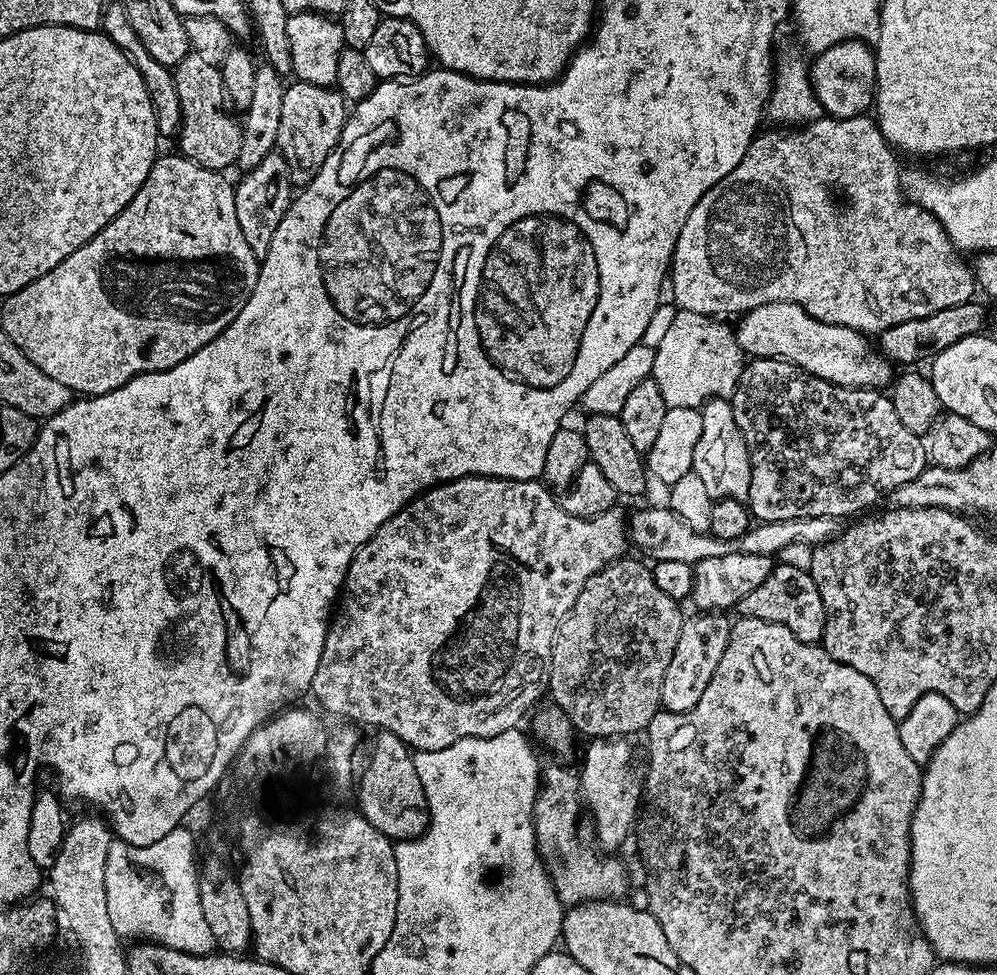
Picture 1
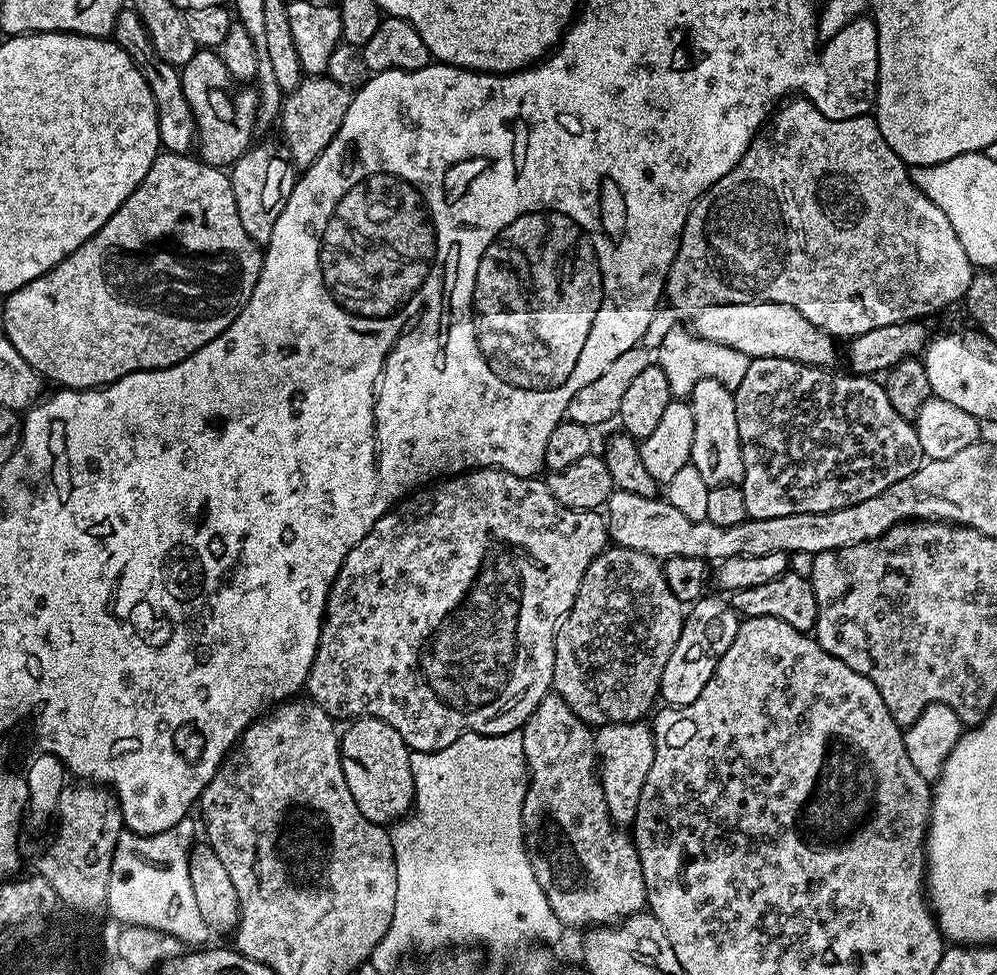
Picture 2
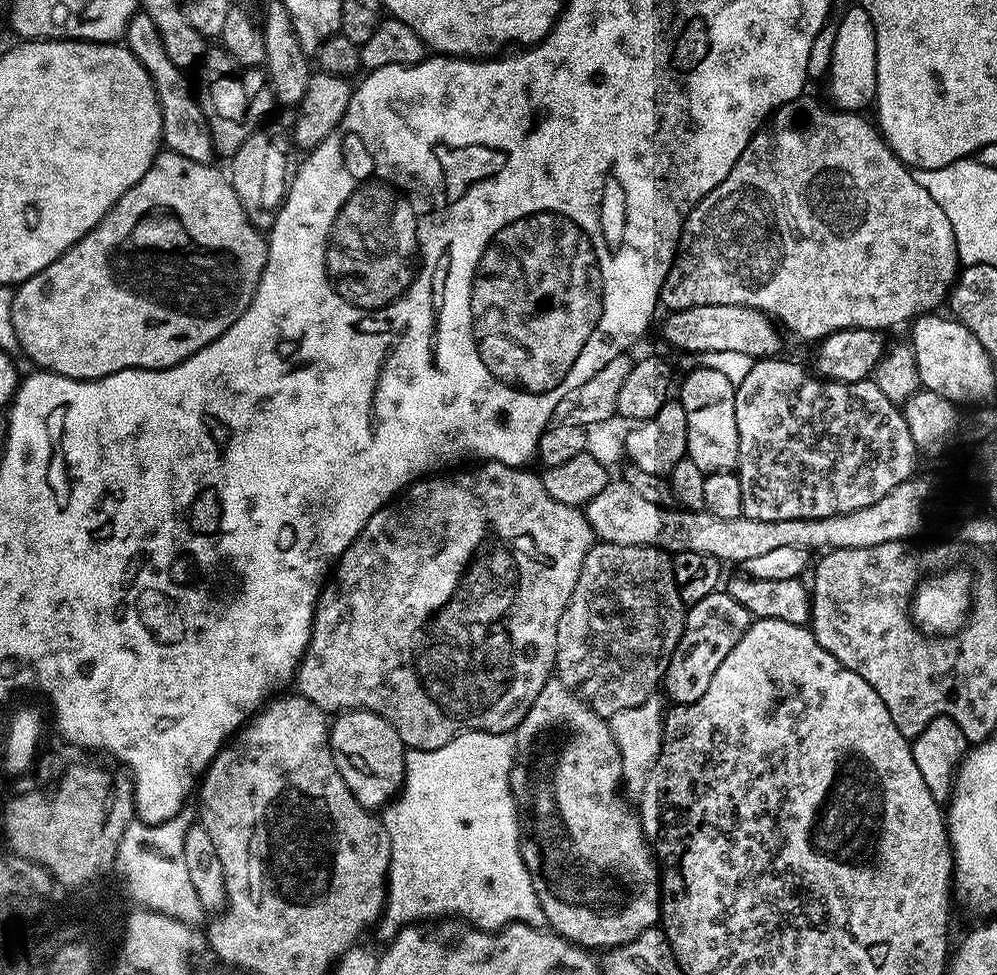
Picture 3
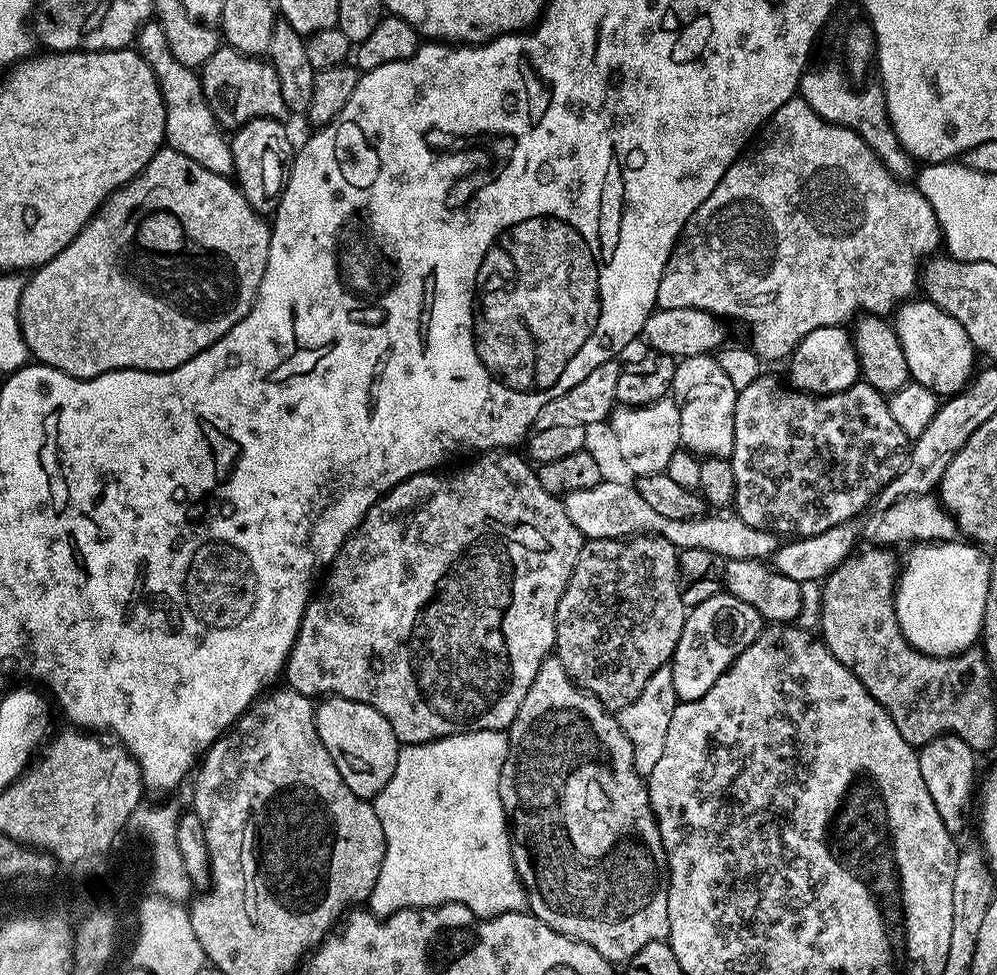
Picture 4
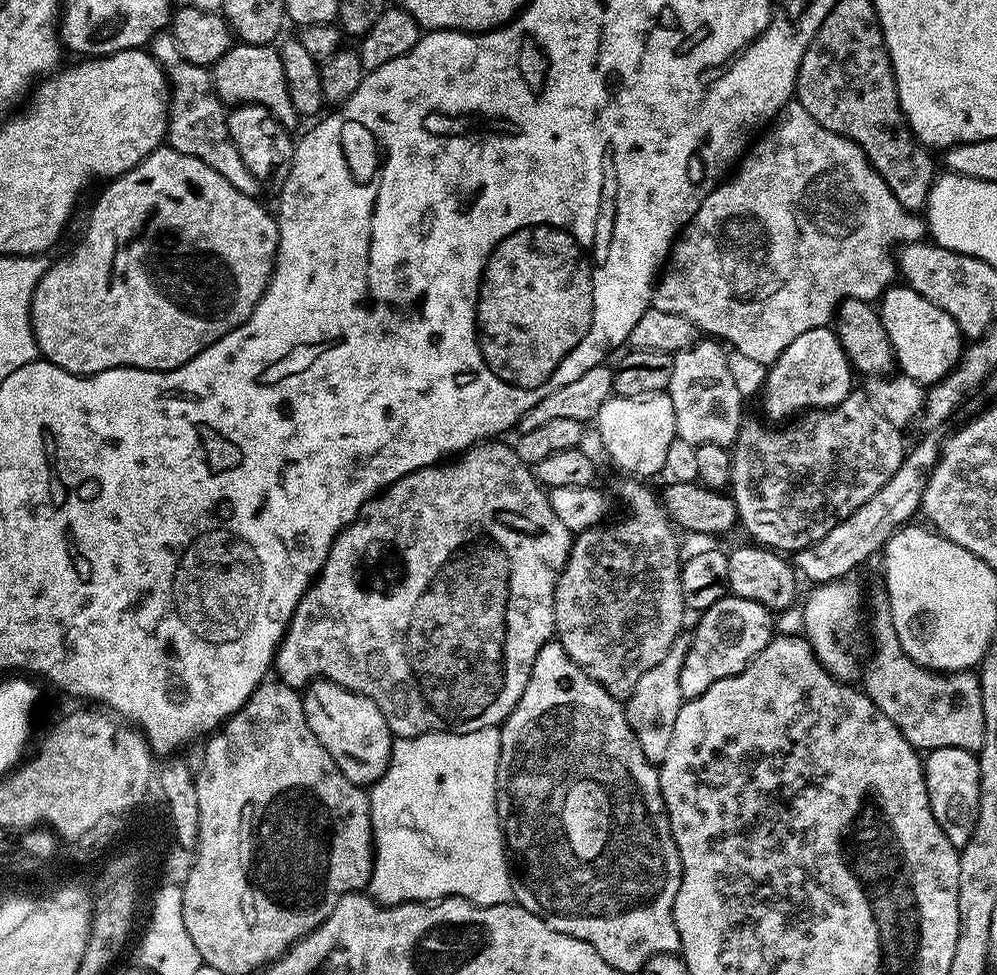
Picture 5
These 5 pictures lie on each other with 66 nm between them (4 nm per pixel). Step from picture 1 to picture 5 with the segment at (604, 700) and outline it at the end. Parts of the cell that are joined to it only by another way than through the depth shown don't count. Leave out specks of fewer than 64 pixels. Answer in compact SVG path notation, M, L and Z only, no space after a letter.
M624 478L624 481L617 486L616 492L620 495L621 502L628 507L629 516L624 516L621 520L614 521L615 519L613 519L611 522L598 524L594 528L588 528L573 539L568 561L558 578L556 593L554 594L554 614L556 615L555 639L559 640L562 647L566 650L566 654L570 654L572 661L591 680L598 682L608 693L617 698L631 696L634 686L638 686L638 678L642 678L642 674L646 674L646 670L651 670L654 666L658 666L658 662L662 662L662 658L666 658L670 646L682 635L683 628L680 627L683 626L684 614L686 615L682 582L680 581L682 555L680 556L680 544L676 541L675 534L677 535L677 533L668 519L668 513L664 510L661 497L657 493L655 496L644 484L647 483L640 478Z

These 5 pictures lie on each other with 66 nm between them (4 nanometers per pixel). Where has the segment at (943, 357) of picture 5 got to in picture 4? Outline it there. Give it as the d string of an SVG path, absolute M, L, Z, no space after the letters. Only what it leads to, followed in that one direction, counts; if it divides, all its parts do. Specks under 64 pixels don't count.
M912 298L896 309L894 327L906 356L908 375L915 383L926 386L940 398L954 396L967 388L977 367L978 353L958 318L950 318L946 310L927 298Z

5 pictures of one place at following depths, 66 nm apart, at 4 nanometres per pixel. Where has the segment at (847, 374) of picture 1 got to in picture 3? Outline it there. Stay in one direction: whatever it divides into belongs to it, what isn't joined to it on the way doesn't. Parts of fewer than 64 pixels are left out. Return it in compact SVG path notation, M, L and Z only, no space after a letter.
M690 306L686 310L669 311L664 320L664 340L673 344L680 352L717 352L718 350L734 350L738 354L746 354L753 358L772 358L780 348L781 329L772 317L746 306Z

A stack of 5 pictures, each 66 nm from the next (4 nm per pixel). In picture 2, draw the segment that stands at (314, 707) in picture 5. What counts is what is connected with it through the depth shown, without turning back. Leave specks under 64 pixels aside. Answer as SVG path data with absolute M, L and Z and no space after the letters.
M373 716L353 719L340 736L340 761L346 774L346 786L366 818L375 824L391 825L403 820L416 802L414 774L410 770L412 752L394 726L386 726Z

